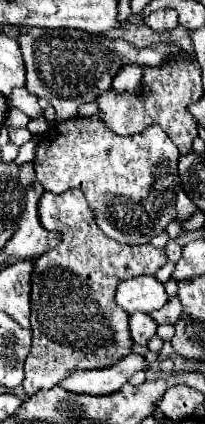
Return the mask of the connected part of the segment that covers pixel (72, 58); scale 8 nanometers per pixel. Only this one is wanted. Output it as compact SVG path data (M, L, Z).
M16 27L18 43L26 63L26 89L38 99L46 99L56 109L56 119L66 121L78 115L78 105L94 103L102 93L110 91L112 79L126 65L158 69L178 57L188 57L186 51L172 43L158 47L134 47L122 39L108 39L104 35L90 35L74 29L44 29L44 27Z

